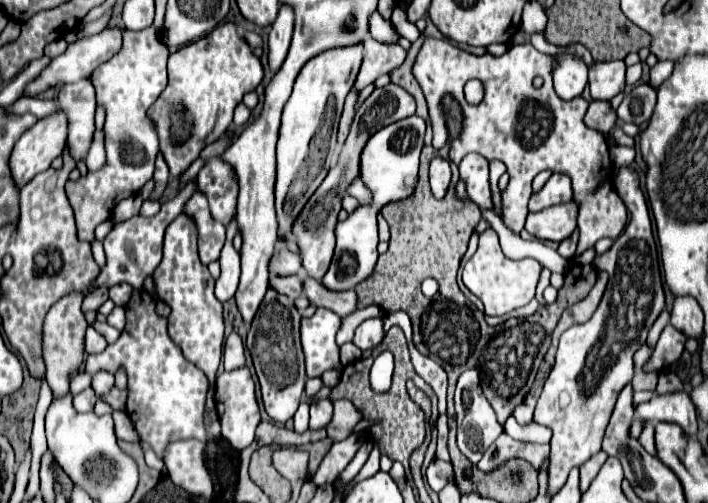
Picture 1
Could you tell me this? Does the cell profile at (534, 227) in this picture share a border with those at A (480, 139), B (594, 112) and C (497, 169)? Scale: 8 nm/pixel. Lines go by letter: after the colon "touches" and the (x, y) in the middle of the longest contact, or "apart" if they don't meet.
A: touches (578, 212)
B: apart
C: apart

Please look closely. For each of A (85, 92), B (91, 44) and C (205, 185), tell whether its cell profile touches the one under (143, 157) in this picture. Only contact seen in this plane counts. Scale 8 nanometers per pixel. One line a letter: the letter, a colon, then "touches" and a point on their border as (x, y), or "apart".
A: touches (93, 89)
B: touches (112, 55)
C: apart

